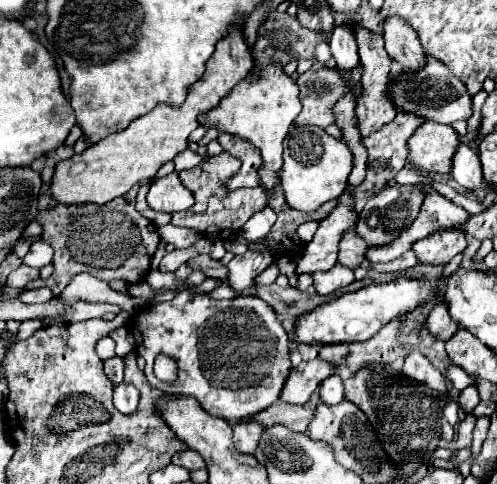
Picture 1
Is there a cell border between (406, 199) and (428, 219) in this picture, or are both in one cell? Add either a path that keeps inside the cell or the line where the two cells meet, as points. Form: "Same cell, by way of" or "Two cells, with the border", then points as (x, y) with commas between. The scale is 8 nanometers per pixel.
Two cells, with the border (369, 246), (391, 244), (392, 241), (396, 240), (396, 237), (399, 237), (406, 231), (418, 218), (425, 199), (424, 191), (418, 186)

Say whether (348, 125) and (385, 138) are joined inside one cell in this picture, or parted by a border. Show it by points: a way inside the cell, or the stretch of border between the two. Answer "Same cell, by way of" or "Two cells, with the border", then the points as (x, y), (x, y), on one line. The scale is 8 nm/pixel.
Two cells, with the border (348, 186), (358, 186), (365, 179), (367, 149), (364, 147), (363, 138)

